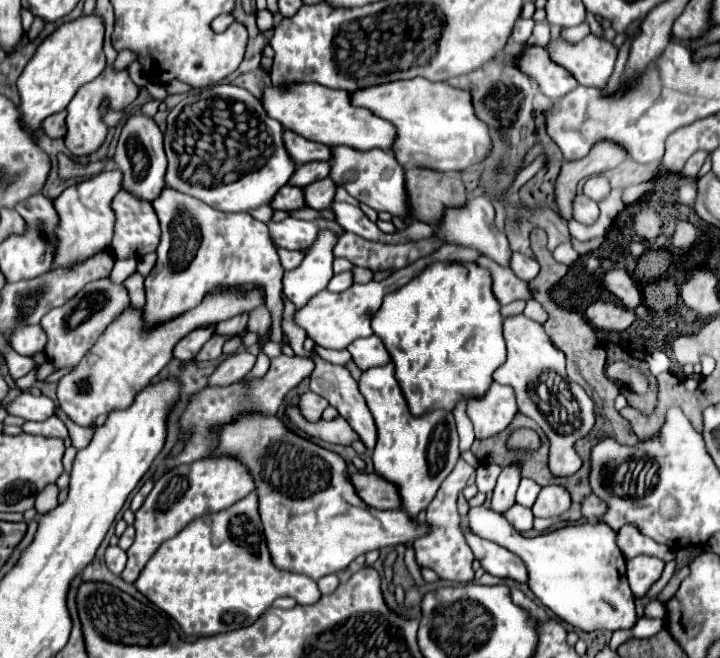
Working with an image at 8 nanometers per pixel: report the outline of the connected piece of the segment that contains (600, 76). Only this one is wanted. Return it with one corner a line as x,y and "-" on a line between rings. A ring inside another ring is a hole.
592,34
578,44
568,44
558,38
556,44
548,44
548,52
556,64
570,70
582,86
590,88
604,88
608,84
618,56
612,42
600,40

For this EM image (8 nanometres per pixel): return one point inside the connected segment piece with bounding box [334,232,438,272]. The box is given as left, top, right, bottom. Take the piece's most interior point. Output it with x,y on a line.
379,257

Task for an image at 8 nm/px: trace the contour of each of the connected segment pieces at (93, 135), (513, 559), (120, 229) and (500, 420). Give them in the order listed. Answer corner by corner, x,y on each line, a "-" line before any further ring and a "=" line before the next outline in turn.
106,70
96,80
84,84
66,108
66,112
68,112
68,116
66,116
68,132
66,132
64,140
66,140
66,148
70,150
70,154
72,156
86,156
86,154
98,150
98,146
104,142
106,130
108,130
106,124
100,118
100,102
104,98
110,98
114,110
124,110
134,102
134,98
138,96
138,90
140,88
136,88
136,84
130,80
128,70
=
462,526
462,532
464,532
466,542
472,546
474,556
480,560
482,568
488,574
498,576
498,578
512,578
520,584
528,582
528,570
520,556
512,554
510,550
502,548
496,542
490,542
490,540
484,540
484,538
472,534
466,526
=
120,190
112,202
116,212
116,228
112,252
116,258
142,258
154,252
160,242
160,222
148,204
132,192
=
494,382
484,396
472,398
468,402
468,418
474,424
478,440
492,438
506,430
516,414
518,404
514,388
498,382

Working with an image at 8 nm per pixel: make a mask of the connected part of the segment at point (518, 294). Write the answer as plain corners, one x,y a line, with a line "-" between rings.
482,256
476,260
476,264
480,266
486,266
490,272
492,272
492,290
494,290
494,296
496,300
504,306
504,304
510,304
514,300
532,300
532,294
530,294
530,288
528,288
528,282
524,280
516,280
514,272
510,268
502,268
498,266
496,262
492,262
490,258

